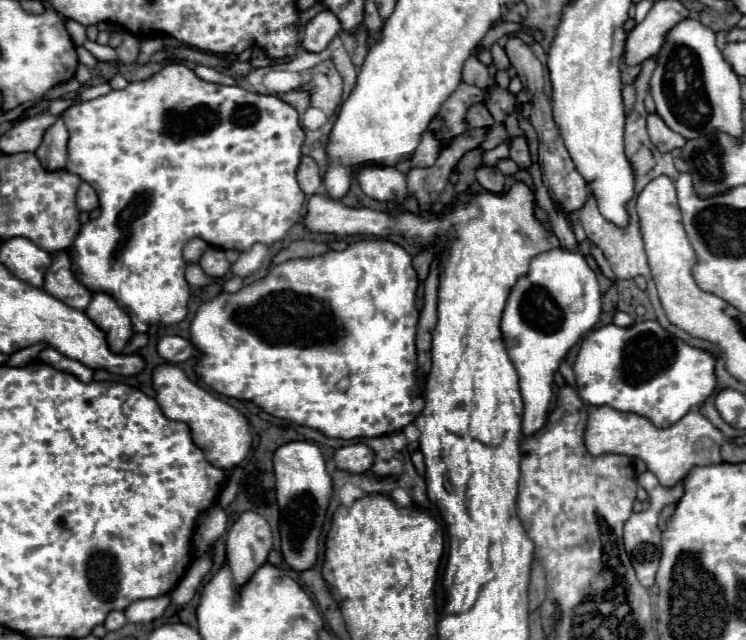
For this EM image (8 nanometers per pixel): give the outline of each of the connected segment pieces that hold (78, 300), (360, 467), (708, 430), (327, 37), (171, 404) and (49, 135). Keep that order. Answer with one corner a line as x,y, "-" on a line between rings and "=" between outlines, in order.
65,250
53,256
53,264
45,276
45,292
59,298
71,308
85,310
91,302
91,292
71,272
71,258
=
353,444
339,448
333,456
337,470
345,470
349,474
363,474
373,464
373,452
365,444
=
587,406
587,428
585,428
585,446
593,456
601,454
627,454
641,458
647,468
657,476
661,486
675,486
683,480
691,468
697,464
721,464
719,448
725,442
725,436
701,416
701,412
685,414
677,424
669,428
655,428
647,418
619,412
609,406
=
325,8
303,26
301,46
309,52
321,52
339,32
341,32
341,22
329,8
=
173,364
157,366
153,372
153,388
157,390
157,402
163,410
163,414
171,420
181,420
189,424
193,432
195,444
205,452
205,460
209,460
213,466
229,470
237,466
245,456
249,454
253,436
249,420
231,404
219,400
205,388
191,382
185,372
=
61,116
57,118
55,124
51,124
43,136
41,146
37,148
37,158
41,160
41,164
47,170
57,170
57,168
65,168
65,160
67,160
67,140
69,140
69,132
61,120

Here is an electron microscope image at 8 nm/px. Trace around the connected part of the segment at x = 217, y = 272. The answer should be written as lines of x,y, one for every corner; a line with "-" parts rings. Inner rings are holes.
209,248
209,250
201,256
199,266
201,266
203,272
205,272
207,276
211,276
211,278
223,278
223,276
229,272
229,268
231,268
231,264
227,262
225,252
223,252
221,248

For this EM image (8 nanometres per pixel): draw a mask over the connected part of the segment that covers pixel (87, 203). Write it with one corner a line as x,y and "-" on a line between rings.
81,182
79,192
77,192
77,208
83,212
91,212
97,206
99,206
99,198
97,198
97,192
93,190
93,186

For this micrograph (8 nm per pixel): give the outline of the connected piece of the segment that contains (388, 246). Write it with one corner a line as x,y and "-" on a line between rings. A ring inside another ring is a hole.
359,240
349,244
345,250
335,252
329,250
321,256
313,258
297,258
289,260
283,264
277,264
269,270
269,274
249,286
243,286
235,294
225,294
221,292
213,300
201,304
193,318
193,344
203,352
197,364
197,376
203,378
207,386
217,390
219,394
237,398
237,400
249,400
263,408
267,414
291,420
301,426
315,428
323,432
329,438
343,438
343,440
353,440
353,438
375,438
375,436
385,436
391,434
399,428
405,428
411,424
417,414
423,410
423,398
417,396
417,384
415,384
415,372
417,372
417,354
415,354
415,330
417,330
417,320
419,312
415,308
415,292
417,292
419,280
417,272
413,268
411,256
405,252
403,246
391,242
391,240
-
347,380
347,390
339,390
339,382

